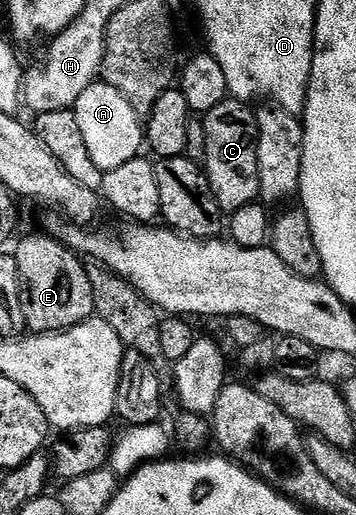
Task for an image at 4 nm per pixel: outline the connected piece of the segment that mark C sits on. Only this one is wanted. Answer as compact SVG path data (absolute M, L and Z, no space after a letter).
M230 96L224 98L219 104L215 104L215 108L211 108L203 115L206 132L206 154L203 169L211 184L211 192L219 204L219 208L226 215L234 214L244 206L254 205L261 192L257 175L257 127L254 111L249 109L250 107L246 103L239 102Z

